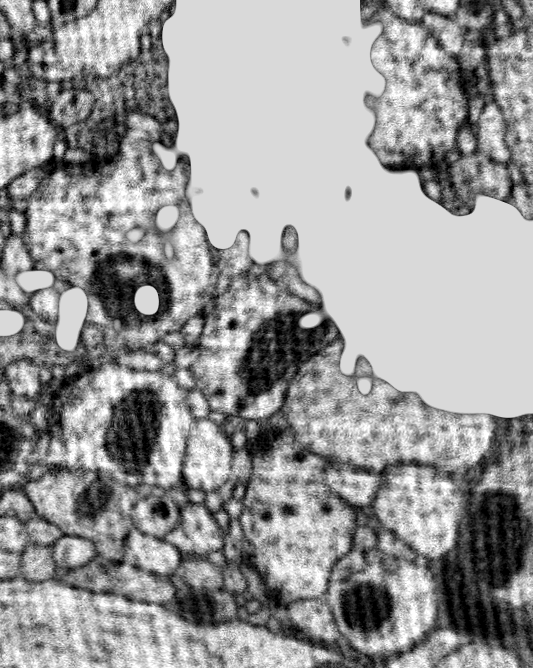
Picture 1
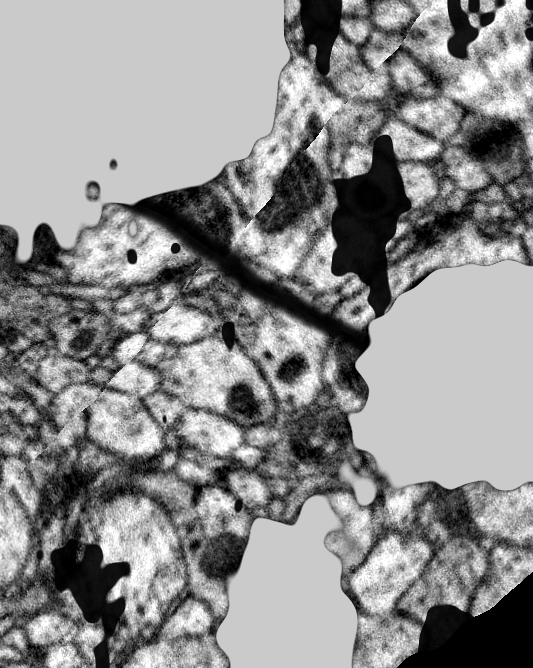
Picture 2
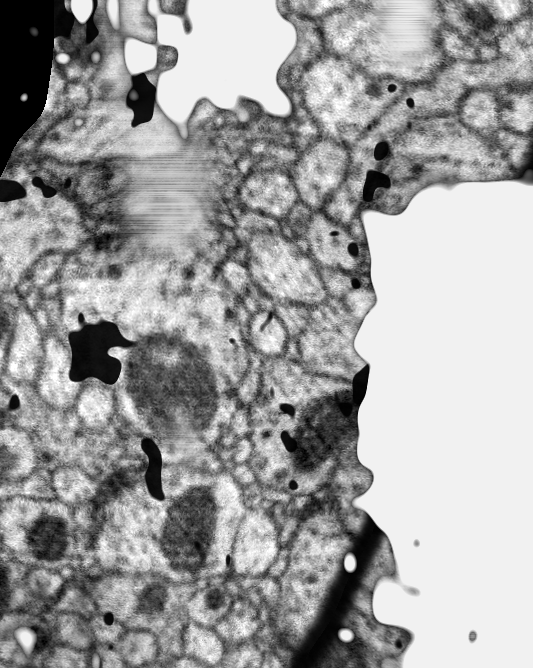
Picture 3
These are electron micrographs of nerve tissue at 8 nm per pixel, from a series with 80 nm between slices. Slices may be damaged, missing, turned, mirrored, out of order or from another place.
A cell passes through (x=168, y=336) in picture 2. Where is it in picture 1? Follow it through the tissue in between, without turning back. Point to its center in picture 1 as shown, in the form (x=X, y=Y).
(x=238, y=249)

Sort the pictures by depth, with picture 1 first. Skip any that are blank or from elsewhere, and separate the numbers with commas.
1, 3, 2

